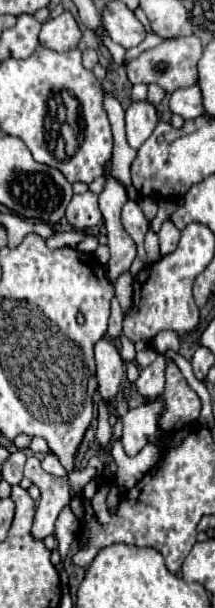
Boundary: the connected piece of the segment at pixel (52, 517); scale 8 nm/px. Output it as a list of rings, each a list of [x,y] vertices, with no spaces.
[[[30,455],[24,465],[24,477],[32,479],[34,485],[40,487],[40,503],[36,507],[36,517],[32,525],[32,533],[38,539],[44,539],[46,535],[54,533],[54,523],[58,519],[58,513],[68,507],[70,503],[70,487],[64,479],[54,477],[46,473],[40,467],[40,459],[36,455]]]

